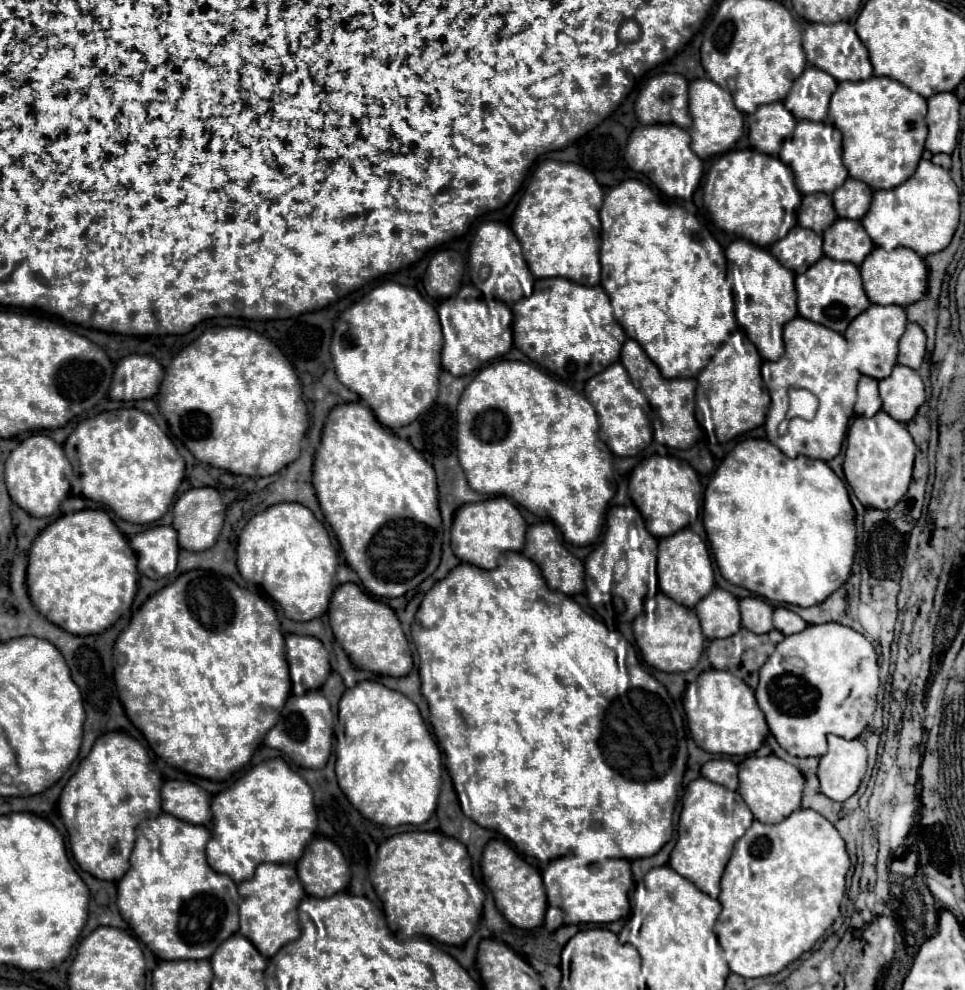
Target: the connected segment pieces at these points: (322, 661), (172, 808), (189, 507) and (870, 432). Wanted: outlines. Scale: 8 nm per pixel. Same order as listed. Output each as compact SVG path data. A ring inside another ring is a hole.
M287 635L285 645L293 693L303 695L305 691L319 689L329 675L329 659L323 643L315 637Z
M165 781L161 797L165 813L193 825L211 823L211 795L199 785L191 781Z
M213 487L189 489L173 505L173 527L179 533L179 546L187 551L205 551L215 545L225 519L225 505Z
M879 411L875 417L857 417L847 433L847 451L843 461L845 479L849 481L853 493L865 507L891 509L907 493L917 445L903 423L897 423L885 411Z

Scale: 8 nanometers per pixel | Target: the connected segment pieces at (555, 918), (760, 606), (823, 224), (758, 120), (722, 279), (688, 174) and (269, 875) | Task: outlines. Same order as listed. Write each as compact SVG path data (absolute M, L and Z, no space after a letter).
M549 907L547 909L547 915L545 915L545 929L547 931L557 931L561 925L563 925L563 915L561 915L561 909L559 907Z
M747 597L739 601L741 609L741 625L757 635L769 633L773 629L771 617L773 617L773 607L765 603L759 597Z
M813 193L805 195L803 203L797 213L797 221L801 227L807 227L815 231L817 235L823 235L823 231L837 219L837 213L833 209L831 197L825 193Z
M783 103L761 105L753 115L747 117L749 143L755 151L777 155L781 145L793 135L795 117L785 109Z
M627 179L621 185L609 189L609 193L605 195L605 201L603 201L603 209L601 209L601 287L609 295L613 315L625 329L627 337L631 337L633 341L637 341L643 347L643 351L649 355L649 359L653 359L653 363L659 367L659 371L665 379L693 379L695 375L699 375L699 371L705 367L705 363L709 363L709 359L715 355L717 345L721 347L729 339L729 335L733 331L737 331L733 293L731 293L725 273L727 273L727 265L725 265L725 255L723 255L721 245L711 237L709 231L703 229L696 216L679 205L659 201L655 191L637 179Z
M639 125L631 131L625 147L625 163L643 175L667 197L691 199L693 191L699 187L703 175L701 159L689 147L691 137L685 129L677 125Z
M261 863L255 869L253 879L239 883L239 895L241 895L241 903L239 903L239 915L241 915L241 935L245 935L251 943L255 943L257 951L261 951L261 955L265 957L273 957L283 945L287 945L289 941L295 941L301 935L301 927L297 921L297 907L301 903L301 899L305 897L303 885L299 883L297 871L293 865L277 865L277 863Z

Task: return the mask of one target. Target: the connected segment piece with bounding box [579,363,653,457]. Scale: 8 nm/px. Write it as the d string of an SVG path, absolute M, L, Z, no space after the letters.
M613 363L613 367L607 367L605 371L595 375L593 379L589 379L579 395L587 397L587 401L593 403L593 407L597 409L599 423L601 423L599 435L615 455L633 457L653 441L651 421L643 409L643 405L649 405L648 401L643 392L631 383L631 379L621 363Z

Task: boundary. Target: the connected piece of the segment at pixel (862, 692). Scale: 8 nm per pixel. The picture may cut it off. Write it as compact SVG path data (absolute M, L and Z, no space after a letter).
M841 623L809 625L801 635L787 635L777 647L769 661L761 667L759 685L755 697L763 711L767 725L777 743L795 757L821 757L827 751L827 735L835 733L843 739L857 739L877 709L879 691L879 665L873 645L865 635Z

